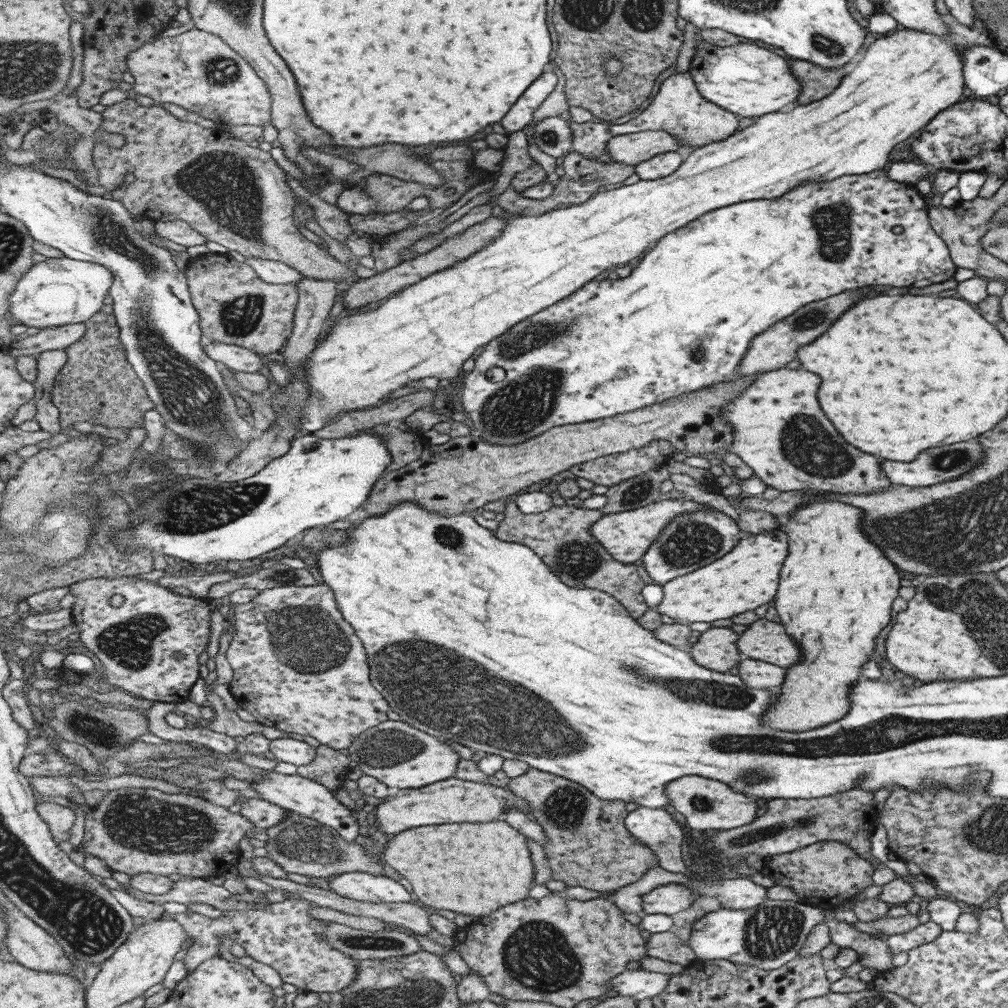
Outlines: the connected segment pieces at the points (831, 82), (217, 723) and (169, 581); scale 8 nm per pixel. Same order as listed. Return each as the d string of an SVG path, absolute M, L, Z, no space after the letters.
M792 59L788 67L800 84L796 102L805 105L820 100L833 91L841 78L847 74L847 68L853 68L853 64L844 64L839 68L821 68L811 62Z
M205 683L205 687L207 687L207 701L213 708L213 713L215 717L213 718L212 723L208 726L208 729L213 729L215 732L220 732L221 734L226 734L229 736L249 736L249 734L253 734L253 732L260 732L263 734L266 738L269 738L269 740L275 740L278 738L285 738L285 737L295 737L296 739L301 738L304 742L307 742L307 744L311 744L314 748L319 748L321 746L320 742L313 738L312 736L305 736L305 735L299 735L298 733L290 733L289 731L285 730L279 730L275 729L263 724L259 724L258 722L251 723L251 722L245 722L245 720L241 720L239 716L234 711L229 711L225 707L224 699L219 697L214 690L210 690L208 688L208 685Z
M251 568L251 570L241 570L241 574L235 574L233 572L222 572L215 574L206 574L204 576L197 576L196 574L174 576L173 570L169 570L171 575L162 576L158 580L154 581L163 586L163 588L172 589L175 587L184 587L189 590L190 596L195 598L201 598L209 600L210 589L215 584L222 584L228 580L237 576L247 576L249 572L256 572L257 568Z

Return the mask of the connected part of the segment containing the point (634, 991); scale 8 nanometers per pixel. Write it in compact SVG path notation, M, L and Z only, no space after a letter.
M641 968L628 970L610 980L610 995L630 996L635 1000L652 999L666 990L670 976Z

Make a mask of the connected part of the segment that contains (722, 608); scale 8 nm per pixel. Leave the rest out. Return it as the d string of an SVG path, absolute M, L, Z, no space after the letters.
M780 528L744 536L743 540L739 540L739 548L733 548L727 556L723 556L723 560L715 560L715 564L707 564L707 568L698 568L699 572L690 572L663 585L665 597L657 611L660 615L687 626L693 622L711 623L715 620L731 619L737 614L753 611L753 608L773 600L778 584L777 574L785 556L787 556L787 535Z

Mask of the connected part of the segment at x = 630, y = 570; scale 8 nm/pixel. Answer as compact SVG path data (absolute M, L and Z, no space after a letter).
M513 500L505 506L504 519L494 533L501 540L518 542L534 549L563 583L573 588L595 588L610 593L625 606L631 617L641 618L651 609L643 595L647 582L639 574L637 564L625 564L617 560L592 533L592 526L604 515L601 509L585 509L573 505L553 505L545 512L527 514L521 512Z

